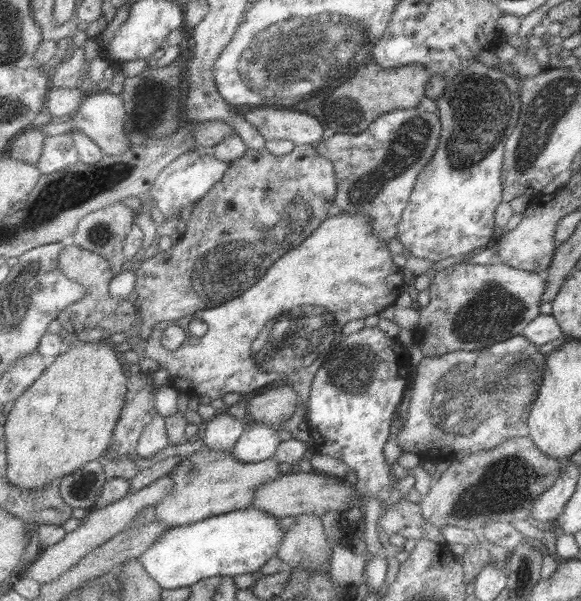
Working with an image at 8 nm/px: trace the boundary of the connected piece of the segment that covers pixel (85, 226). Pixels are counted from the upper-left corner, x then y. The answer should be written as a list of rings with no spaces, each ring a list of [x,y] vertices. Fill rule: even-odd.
[[[115,202],[83,217],[71,241],[108,258],[113,271],[120,274],[126,260],[125,242],[135,225],[135,214],[125,203]]]

